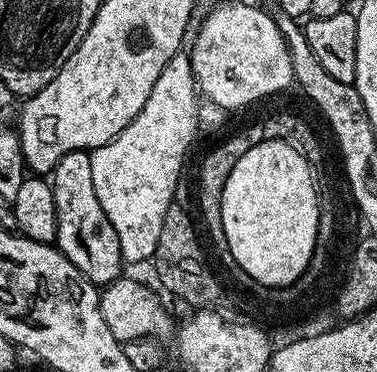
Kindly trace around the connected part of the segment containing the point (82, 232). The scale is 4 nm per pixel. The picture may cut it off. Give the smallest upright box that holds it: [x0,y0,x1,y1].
[50,151,122,285]

